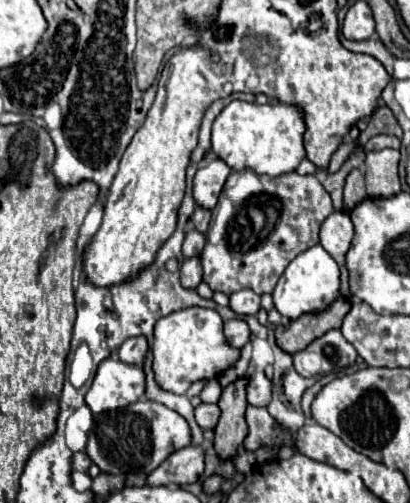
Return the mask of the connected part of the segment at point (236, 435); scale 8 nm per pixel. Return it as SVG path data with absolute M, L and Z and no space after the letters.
M239 377L237 381L229 383L217 403L221 409L221 419L215 427L215 451L223 459L231 459L241 441L247 437L247 383L247 377Z

